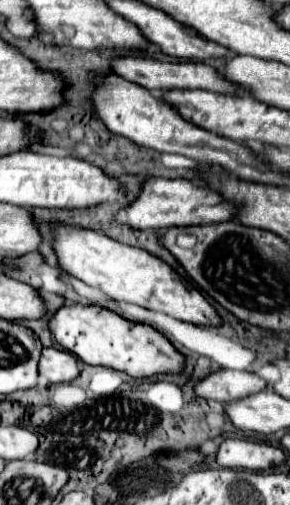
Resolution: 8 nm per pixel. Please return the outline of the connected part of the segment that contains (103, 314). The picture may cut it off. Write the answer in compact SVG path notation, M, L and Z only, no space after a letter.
M66 305L50 321L54 339L88 365L104 365L116 371L124 371L134 379L146 379L152 375L182 373L186 357L154 327L134 323L118 313L96 305Z

